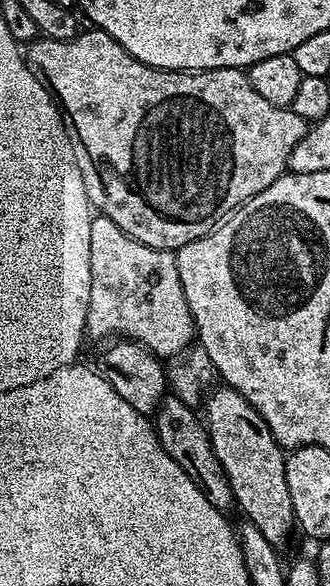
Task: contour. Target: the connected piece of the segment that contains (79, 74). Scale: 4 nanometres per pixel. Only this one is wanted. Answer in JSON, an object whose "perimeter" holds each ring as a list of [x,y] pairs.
{"perimeter":[[[91,27],[89,31],[79,31],[71,40],[37,38],[38,40],[32,41],[30,45],[25,45],[24,55],[28,70],[36,74],[38,81],[58,103],[58,109],[62,112],[66,129],[72,138],[72,146],[76,150],[76,162],[80,166],[80,174],[84,178],[84,190],[88,194],[91,205],[101,215],[112,218],[112,222],[116,222],[116,226],[120,226],[124,234],[144,242],[144,246],[167,250],[183,248],[188,242],[206,236],[240,205],[251,200],[256,194],[260,194],[260,190],[272,186],[276,178],[286,175],[290,167],[292,150],[296,142],[304,138],[308,121],[294,113],[291,107],[272,106],[272,102],[267,102],[261,94],[256,94],[256,90],[252,90],[249,75],[243,69],[203,68],[189,72],[170,72],[167,68],[153,68],[140,62],[132,54],[128,54],[128,50],[120,46],[120,42],[113,40],[101,28]]]}

